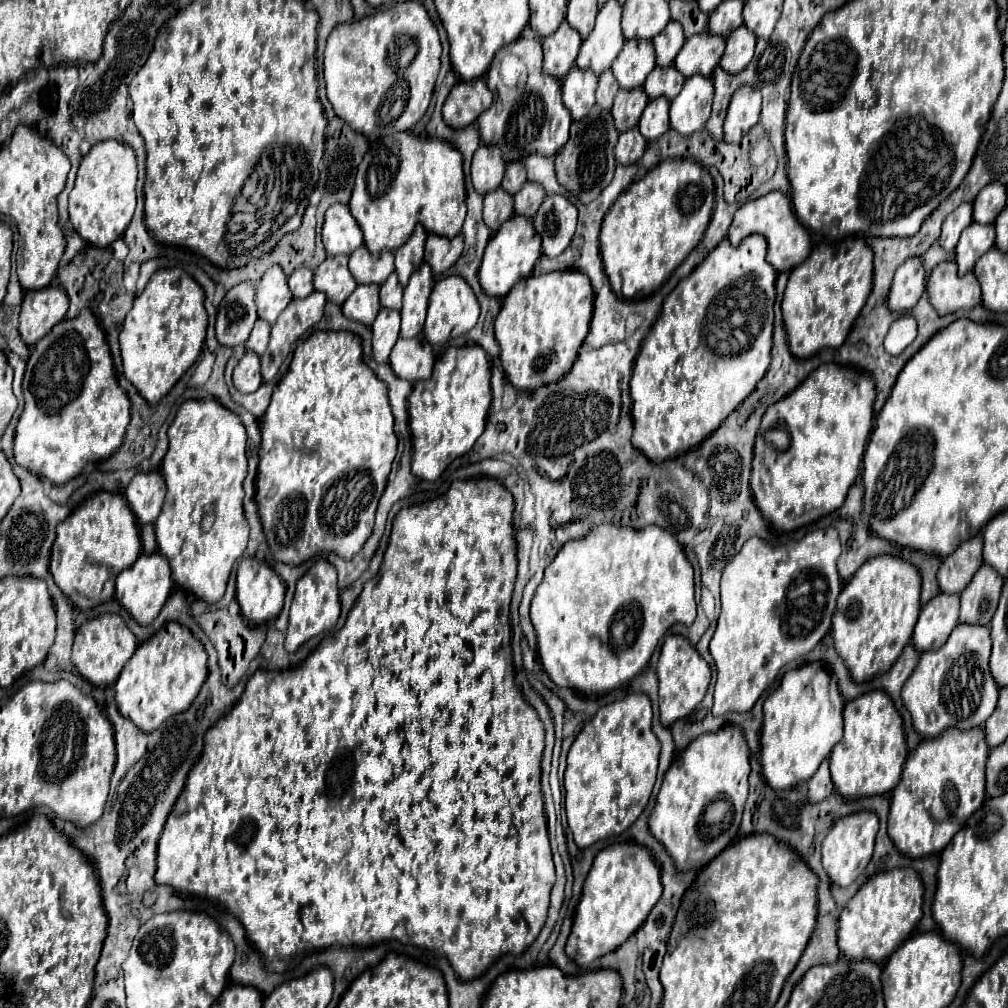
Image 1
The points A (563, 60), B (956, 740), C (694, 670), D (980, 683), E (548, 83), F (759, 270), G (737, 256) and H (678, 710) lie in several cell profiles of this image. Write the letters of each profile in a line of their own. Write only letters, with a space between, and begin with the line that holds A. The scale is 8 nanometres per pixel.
A
B
C H
D
E
F G

